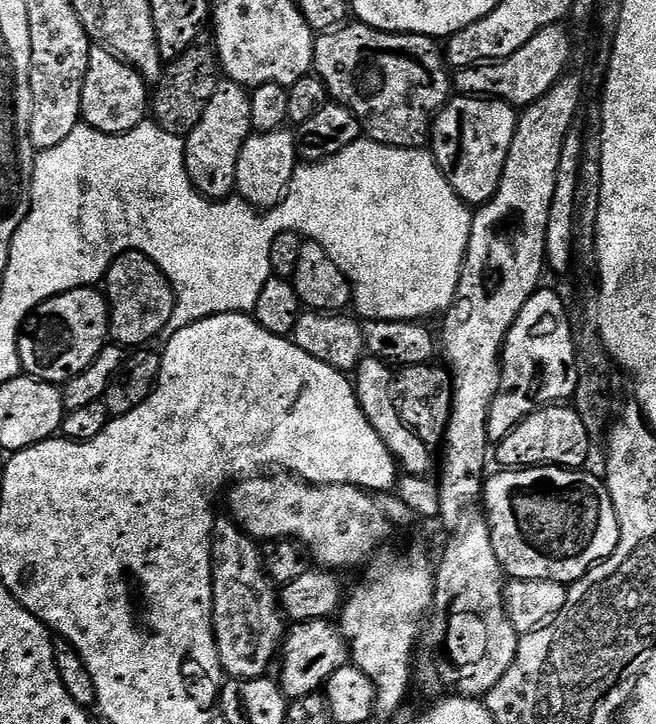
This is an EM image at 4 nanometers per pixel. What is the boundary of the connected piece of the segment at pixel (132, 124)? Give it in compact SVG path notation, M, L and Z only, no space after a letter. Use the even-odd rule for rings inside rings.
M93 47L88 54L88 69L82 86L80 114L83 123L99 132L117 136L145 123L149 112L150 88L135 68L106 48Z

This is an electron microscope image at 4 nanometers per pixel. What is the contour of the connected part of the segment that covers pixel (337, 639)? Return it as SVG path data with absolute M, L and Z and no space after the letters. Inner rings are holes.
M331 619L302 620L287 629L282 651L278 656L278 683L289 701L319 693L342 666L350 663L350 644Z

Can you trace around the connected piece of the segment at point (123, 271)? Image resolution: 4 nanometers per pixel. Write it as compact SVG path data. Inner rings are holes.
M123 252L121 256L116 257L110 267L106 277L106 295L108 297L108 330L111 339L121 346L129 346L128 344L136 344L132 346L144 346L147 340L152 340L157 335L163 333L166 322L170 322L170 314L174 314L174 306L176 305L176 295L170 286L170 282L158 270L158 266L154 266L154 262L150 262L150 258L146 258L146 254L141 252Z

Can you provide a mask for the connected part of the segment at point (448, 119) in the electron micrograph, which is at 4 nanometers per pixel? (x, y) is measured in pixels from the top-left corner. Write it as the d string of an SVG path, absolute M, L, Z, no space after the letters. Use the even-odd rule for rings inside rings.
M453 95L437 112L432 121L430 151L465 204L479 206L496 196L510 154L510 142L514 142L517 119L517 109L512 105L483 96Z

